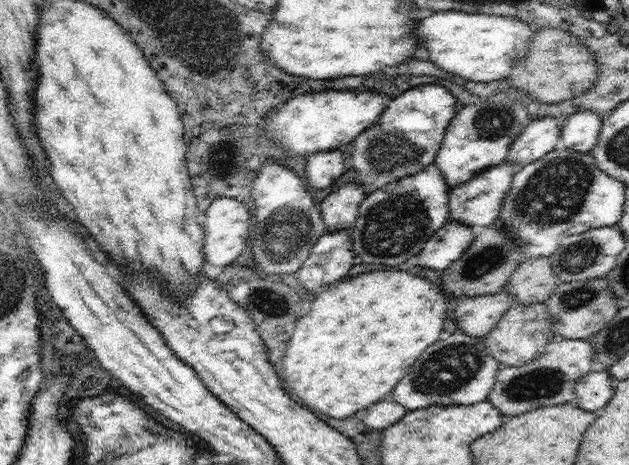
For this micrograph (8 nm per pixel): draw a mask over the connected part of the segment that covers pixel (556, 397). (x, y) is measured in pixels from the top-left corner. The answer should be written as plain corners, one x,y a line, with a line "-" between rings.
555,335
539,358
523,366
504,366
498,370
490,396
491,405
501,411
501,415
516,416
529,413
541,407
561,404
577,405
576,382
591,371
594,362
592,341
573,340

